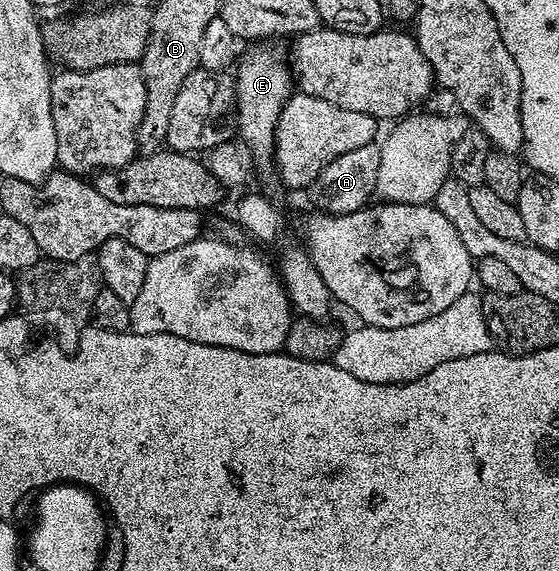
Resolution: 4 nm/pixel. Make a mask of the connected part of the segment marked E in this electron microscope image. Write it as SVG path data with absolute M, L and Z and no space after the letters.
M257 44L254 50L249 50L240 55L235 66L235 81L237 83L237 129L236 133L241 134L240 141L250 155L269 154L275 150L275 139L277 136L277 121L285 107L285 101L295 90L295 79L290 67L281 63L281 58L273 50L268 50L268 45Z

